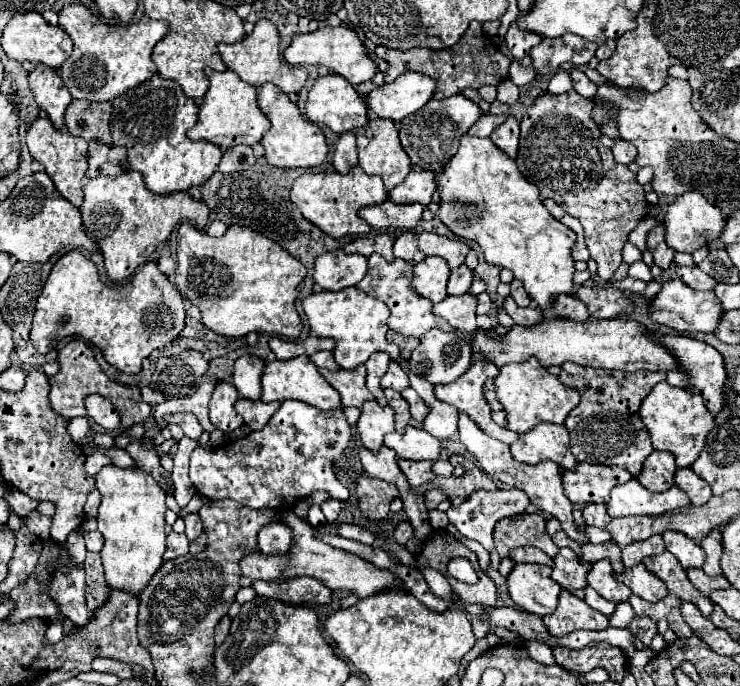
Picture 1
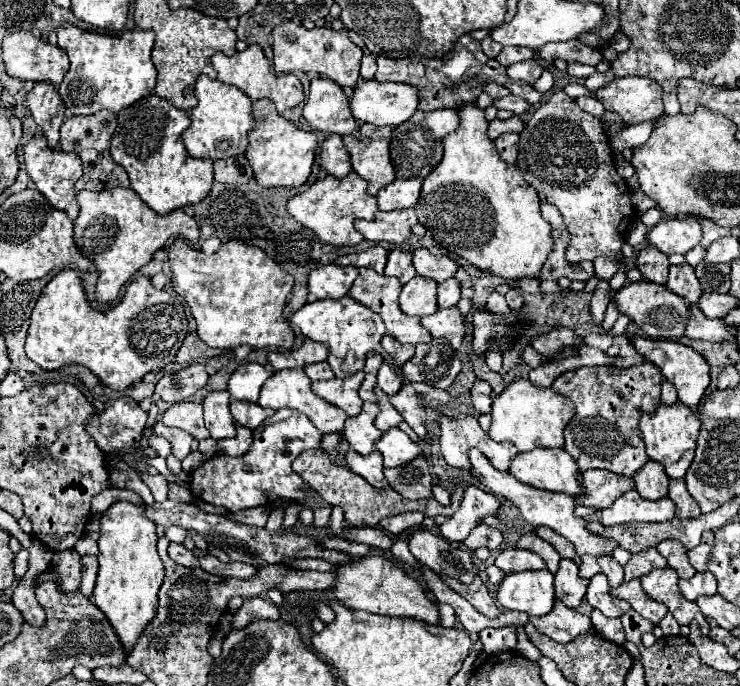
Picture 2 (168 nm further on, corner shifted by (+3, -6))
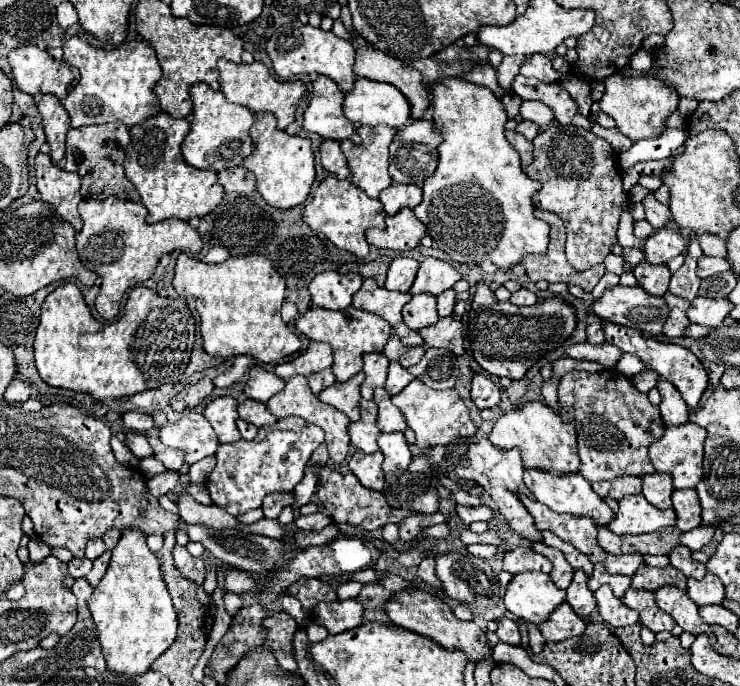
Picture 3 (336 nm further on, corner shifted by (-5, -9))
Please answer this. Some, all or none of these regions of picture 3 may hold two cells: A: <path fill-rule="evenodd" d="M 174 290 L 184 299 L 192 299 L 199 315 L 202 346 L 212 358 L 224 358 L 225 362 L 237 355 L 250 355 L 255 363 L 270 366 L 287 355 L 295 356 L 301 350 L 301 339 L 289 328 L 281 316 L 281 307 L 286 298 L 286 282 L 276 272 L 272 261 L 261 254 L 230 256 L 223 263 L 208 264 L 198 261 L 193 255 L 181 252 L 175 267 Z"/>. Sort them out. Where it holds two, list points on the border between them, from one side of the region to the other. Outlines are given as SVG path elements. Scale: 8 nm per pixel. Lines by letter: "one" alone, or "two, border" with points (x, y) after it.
A: one

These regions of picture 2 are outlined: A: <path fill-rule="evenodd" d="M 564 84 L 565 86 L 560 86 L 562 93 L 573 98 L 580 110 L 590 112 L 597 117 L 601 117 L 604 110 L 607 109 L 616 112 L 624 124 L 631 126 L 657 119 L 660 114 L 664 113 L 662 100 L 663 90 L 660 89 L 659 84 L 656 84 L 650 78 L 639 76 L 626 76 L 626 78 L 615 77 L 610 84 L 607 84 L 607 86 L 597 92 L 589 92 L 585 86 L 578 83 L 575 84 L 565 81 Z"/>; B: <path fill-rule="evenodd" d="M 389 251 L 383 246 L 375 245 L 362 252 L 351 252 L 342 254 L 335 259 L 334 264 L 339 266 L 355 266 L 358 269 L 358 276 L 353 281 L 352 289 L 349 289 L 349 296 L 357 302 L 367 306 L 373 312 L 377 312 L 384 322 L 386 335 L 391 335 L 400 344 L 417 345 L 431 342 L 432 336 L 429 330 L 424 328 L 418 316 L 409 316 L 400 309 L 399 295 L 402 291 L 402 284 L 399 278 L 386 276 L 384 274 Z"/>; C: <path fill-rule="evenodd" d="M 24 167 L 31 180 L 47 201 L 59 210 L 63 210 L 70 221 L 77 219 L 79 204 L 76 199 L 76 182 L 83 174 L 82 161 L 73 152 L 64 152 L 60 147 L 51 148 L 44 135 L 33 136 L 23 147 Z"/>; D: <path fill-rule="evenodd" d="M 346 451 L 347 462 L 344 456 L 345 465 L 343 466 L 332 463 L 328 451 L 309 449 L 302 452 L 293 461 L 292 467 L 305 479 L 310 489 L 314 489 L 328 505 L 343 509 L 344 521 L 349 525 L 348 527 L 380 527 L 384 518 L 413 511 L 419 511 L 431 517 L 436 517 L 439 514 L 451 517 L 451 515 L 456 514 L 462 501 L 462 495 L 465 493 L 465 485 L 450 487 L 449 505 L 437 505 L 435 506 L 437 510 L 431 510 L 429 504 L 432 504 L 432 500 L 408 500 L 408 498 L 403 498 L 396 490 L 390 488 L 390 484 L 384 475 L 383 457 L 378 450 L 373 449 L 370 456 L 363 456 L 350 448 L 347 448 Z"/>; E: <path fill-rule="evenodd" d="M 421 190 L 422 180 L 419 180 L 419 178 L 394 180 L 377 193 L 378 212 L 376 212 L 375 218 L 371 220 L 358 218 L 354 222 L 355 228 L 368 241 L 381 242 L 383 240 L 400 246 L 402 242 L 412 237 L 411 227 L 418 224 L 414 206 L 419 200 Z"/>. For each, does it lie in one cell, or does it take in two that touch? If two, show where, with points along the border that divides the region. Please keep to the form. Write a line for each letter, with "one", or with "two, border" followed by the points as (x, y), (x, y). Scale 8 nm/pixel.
A: two, border (574, 99), (578, 95), (593, 95), (606, 108)
B: two, border (357, 268), (367, 266), (379, 273), (383, 273)
C: one
D: two, border (344, 465), (364, 477), (375, 487), (389, 487)
E: two, border (413, 208), (395, 209), (378, 211)

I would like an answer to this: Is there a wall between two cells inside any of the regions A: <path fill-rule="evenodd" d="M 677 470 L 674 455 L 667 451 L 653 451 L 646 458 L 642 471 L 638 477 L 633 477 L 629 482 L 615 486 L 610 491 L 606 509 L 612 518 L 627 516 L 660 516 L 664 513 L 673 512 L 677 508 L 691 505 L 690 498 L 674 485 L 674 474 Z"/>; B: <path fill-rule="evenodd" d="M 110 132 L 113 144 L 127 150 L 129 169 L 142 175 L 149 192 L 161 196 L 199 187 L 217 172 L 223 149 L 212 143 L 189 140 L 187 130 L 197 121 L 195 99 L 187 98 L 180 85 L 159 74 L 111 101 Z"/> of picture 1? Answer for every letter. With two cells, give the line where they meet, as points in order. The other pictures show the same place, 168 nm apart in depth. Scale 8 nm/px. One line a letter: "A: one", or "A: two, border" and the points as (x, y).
A: two, border (637, 477), (637, 480), (642, 485), (653, 492), (663, 491), (673, 485)
B: one

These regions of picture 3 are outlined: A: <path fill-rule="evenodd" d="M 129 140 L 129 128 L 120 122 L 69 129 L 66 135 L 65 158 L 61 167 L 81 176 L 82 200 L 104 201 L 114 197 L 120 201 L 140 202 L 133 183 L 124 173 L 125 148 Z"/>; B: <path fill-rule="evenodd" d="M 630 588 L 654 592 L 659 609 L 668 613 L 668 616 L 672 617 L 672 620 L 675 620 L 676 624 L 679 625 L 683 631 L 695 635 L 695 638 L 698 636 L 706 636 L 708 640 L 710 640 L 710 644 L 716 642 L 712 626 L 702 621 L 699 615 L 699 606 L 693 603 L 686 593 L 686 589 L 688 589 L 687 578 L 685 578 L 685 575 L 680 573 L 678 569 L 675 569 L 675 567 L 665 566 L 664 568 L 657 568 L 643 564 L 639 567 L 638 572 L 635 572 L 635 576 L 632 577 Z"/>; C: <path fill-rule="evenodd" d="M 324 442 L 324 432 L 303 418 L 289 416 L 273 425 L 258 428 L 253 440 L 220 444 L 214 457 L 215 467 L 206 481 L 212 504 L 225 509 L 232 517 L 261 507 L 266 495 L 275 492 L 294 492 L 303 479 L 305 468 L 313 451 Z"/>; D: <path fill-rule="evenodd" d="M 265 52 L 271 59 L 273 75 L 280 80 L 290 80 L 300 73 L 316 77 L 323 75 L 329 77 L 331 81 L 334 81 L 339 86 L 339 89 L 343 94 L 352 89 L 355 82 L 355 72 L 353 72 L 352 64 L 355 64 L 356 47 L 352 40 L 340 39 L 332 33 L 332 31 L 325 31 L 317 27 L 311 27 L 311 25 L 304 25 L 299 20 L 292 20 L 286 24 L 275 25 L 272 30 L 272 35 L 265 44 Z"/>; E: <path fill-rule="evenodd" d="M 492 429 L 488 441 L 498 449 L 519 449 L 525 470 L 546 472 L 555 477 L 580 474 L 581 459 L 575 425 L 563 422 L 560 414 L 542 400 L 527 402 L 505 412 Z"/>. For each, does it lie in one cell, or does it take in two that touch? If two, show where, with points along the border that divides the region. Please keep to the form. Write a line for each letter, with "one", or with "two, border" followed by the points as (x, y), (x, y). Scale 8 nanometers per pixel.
A: one
B: two, border (685, 591), (670, 584), (665, 584), (654, 592)
C: one
D: one
E: one

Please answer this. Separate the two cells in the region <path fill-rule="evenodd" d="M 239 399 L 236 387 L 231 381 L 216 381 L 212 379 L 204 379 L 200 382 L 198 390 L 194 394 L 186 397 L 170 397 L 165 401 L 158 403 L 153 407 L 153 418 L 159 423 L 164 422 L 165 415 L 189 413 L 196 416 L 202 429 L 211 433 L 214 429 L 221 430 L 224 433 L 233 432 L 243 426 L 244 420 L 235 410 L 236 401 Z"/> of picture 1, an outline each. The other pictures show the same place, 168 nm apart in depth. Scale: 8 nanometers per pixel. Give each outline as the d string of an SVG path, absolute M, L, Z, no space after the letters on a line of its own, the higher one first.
M204 379L198 390L186 397L170 397L153 407L153 418L159 423L164 422L165 415L189 413L196 416L202 429L211 433L215 426L209 418L209 401L212 397L217 381Z
M217 381L209 401L209 418L215 428L224 433L233 432L243 426L244 420L235 410L239 399L236 387L231 381Z

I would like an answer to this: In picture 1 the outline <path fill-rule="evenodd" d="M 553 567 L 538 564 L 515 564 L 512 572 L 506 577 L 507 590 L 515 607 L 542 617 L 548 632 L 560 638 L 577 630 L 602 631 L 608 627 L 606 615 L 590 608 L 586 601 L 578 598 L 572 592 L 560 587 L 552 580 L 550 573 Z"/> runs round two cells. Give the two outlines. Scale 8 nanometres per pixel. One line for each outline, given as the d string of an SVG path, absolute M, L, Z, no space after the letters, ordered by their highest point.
M515 564L506 577L507 590L515 607L538 616L547 616L558 605L562 587L552 580L553 567L538 564Z
M565 589L558 595L554 612L542 617L548 632L560 638L577 630L602 631L608 627L606 615L590 608L586 601Z

